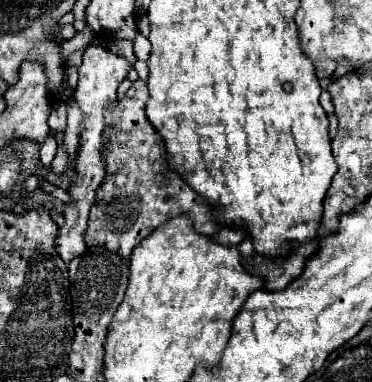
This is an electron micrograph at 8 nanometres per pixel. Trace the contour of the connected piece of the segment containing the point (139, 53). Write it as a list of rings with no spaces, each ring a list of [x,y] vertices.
[[[138,35],[138,39],[134,39],[134,53],[140,61],[148,61],[148,55],[150,55],[150,41],[144,37],[144,35]]]

